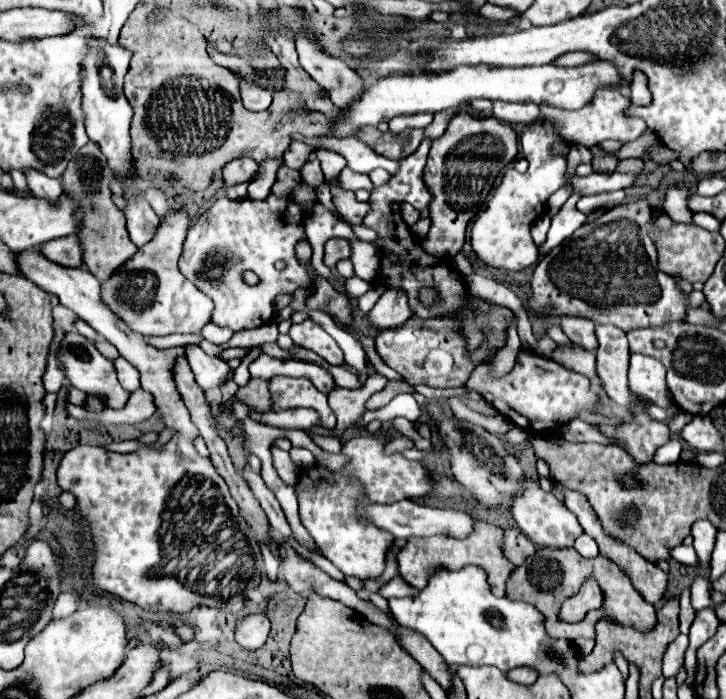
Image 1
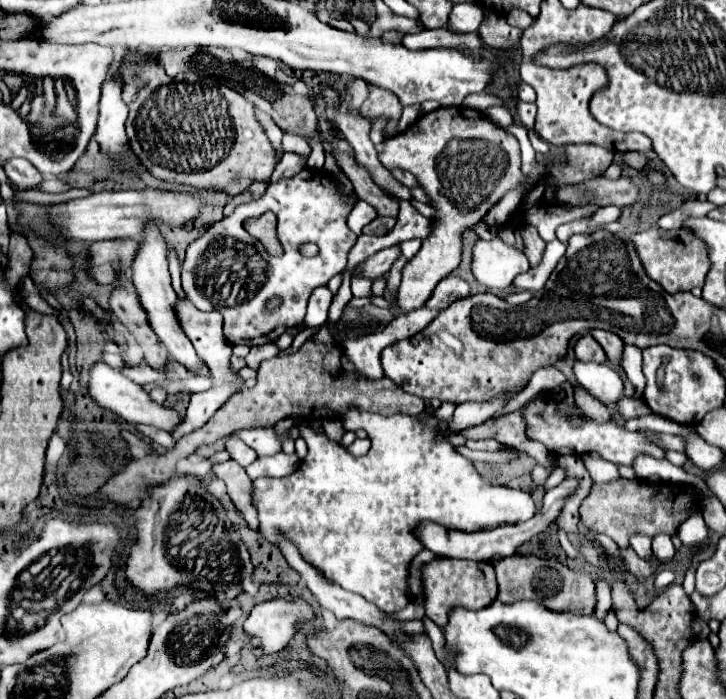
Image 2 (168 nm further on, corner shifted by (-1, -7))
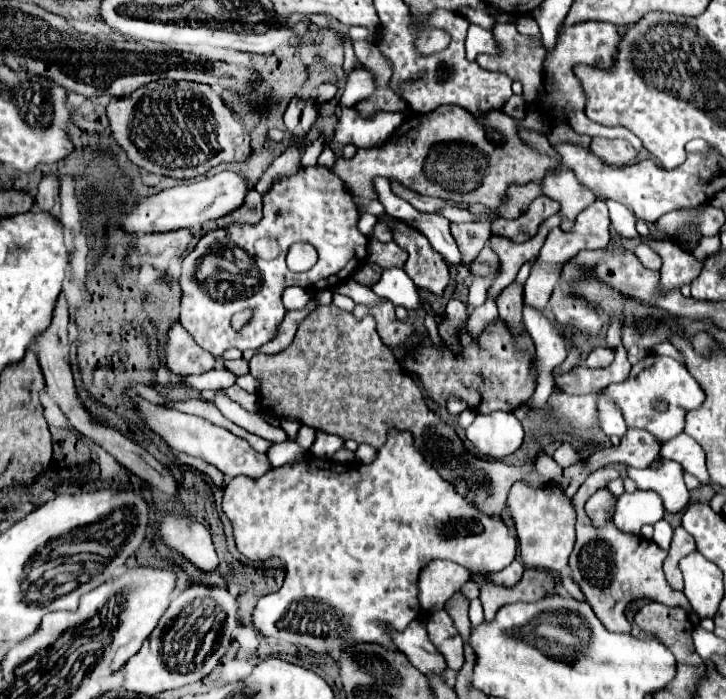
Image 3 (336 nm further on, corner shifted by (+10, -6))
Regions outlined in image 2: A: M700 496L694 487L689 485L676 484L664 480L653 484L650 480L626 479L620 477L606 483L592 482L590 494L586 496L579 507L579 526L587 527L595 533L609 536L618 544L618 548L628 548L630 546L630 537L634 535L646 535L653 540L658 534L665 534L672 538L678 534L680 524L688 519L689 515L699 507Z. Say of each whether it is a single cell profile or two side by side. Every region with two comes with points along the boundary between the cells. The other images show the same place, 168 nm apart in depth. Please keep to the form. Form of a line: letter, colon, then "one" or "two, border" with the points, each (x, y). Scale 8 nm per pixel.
A: one

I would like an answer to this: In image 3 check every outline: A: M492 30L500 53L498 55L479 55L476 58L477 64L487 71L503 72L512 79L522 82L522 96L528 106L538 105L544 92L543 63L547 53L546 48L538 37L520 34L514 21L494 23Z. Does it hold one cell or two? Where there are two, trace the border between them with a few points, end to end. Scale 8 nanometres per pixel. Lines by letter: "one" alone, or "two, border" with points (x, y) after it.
A: one

